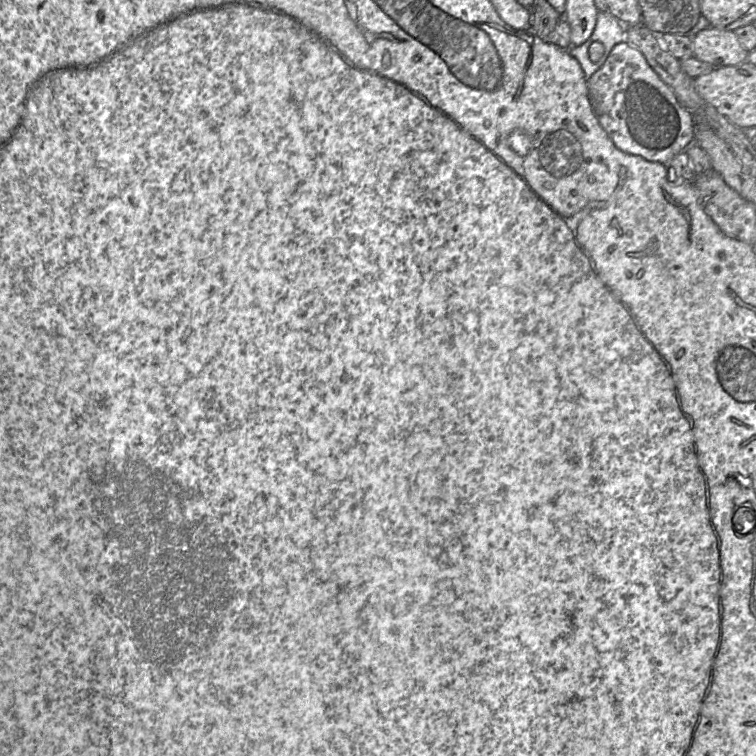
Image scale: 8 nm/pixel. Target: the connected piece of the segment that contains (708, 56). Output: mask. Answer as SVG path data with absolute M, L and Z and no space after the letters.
M709 26L699 31L693 43L693 57L714 68L735 66L747 61L748 51L741 46L733 31Z

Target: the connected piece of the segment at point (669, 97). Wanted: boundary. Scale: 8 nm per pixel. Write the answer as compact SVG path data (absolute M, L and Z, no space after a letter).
M621 42L612 48L608 58L606 59L602 67L587 80L587 86L589 91L589 99L593 107L594 113L597 116L597 119L601 127L605 130L605 132L608 134L614 145L619 150L631 155L641 156L647 161L666 164L674 156L676 156L681 152L684 152L690 145L694 143L695 141L694 115L679 103L673 91L660 79L660 77L656 74L656 72L650 67L650 65L648 64L642 53L638 51L635 47L630 45L628 42Z

